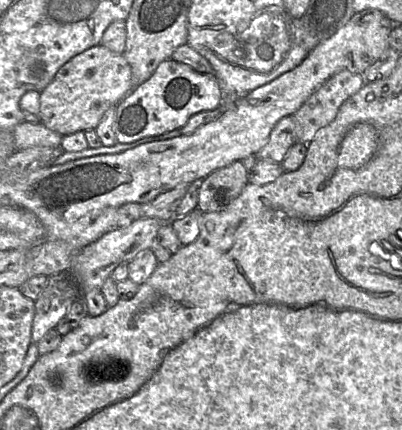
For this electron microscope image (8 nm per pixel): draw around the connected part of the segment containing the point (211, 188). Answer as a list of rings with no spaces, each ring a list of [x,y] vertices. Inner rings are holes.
[[[236,161],[201,180],[197,209],[202,213],[225,209],[248,183],[248,173],[242,162]]]

